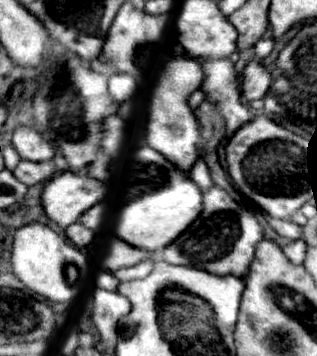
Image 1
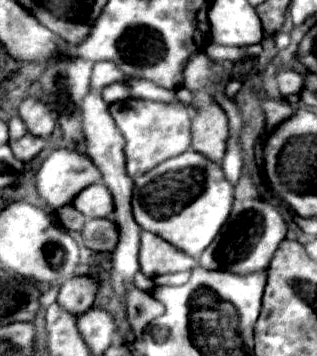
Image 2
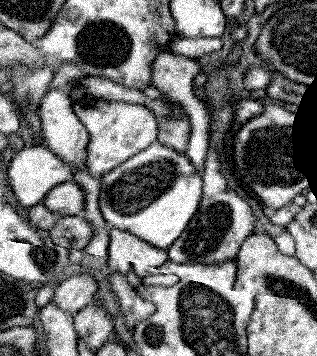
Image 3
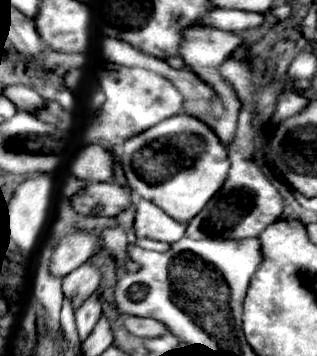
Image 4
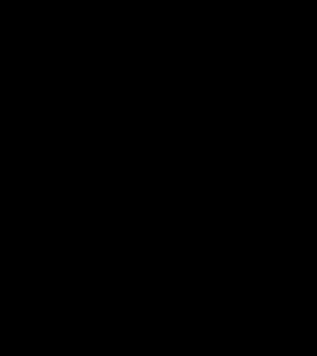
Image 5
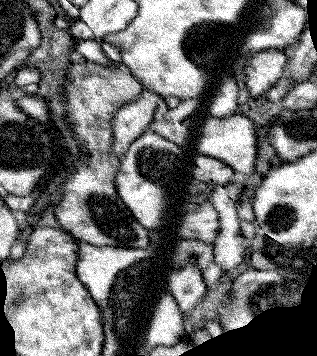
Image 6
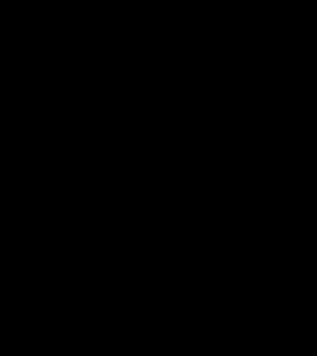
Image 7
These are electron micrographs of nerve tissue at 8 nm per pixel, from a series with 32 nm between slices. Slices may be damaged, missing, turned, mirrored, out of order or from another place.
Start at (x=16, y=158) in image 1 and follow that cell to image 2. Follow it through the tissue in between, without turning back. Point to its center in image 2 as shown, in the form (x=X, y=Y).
(x=16, y=127)

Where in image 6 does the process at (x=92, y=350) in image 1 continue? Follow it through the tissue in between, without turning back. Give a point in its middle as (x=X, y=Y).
(x=186, y=286)

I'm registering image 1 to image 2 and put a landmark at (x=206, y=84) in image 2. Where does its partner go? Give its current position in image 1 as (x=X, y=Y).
(x=171, y=85)

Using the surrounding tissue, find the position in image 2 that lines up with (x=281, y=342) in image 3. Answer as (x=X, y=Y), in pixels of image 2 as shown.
(x=287, y=345)

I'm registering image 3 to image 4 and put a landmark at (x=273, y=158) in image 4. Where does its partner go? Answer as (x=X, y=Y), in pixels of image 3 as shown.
(x=242, y=166)

